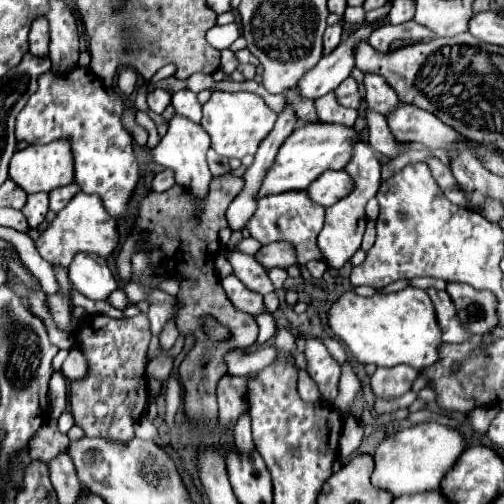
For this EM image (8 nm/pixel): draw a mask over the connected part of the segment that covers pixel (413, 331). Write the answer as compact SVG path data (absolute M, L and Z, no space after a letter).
M408 286L396 294L376 294L372 298L346 292L332 306L328 322L334 334L362 364L386 368L408 364L416 370L424 370L440 360L442 330L436 320L434 304L424 290Z

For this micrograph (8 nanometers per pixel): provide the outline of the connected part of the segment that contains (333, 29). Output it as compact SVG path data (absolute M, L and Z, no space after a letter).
M336 22L332 26L326 28L326 34L324 34L324 54L332 52L332 48L336 48L342 40L342 26L344 22Z

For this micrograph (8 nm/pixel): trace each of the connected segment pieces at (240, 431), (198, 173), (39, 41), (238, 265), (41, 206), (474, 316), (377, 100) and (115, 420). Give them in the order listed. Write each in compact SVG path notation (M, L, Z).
M244 412L244 414L238 418L236 426L234 426L234 442L236 442L236 446L238 446L240 452L250 452L250 450L254 448L248 412Z
M174 114L170 120L170 128L168 128L166 136L160 140L160 144L154 150L146 150L146 152L148 152L152 162L156 162L164 168L172 168L176 172L178 184L184 184L184 188L188 188L196 198L202 198L208 192L208 186L212 180L212 174L208 170L208 162L206 162L208 148L210 148L208 132L200 124L188 120L180 114Z
M36 18L30 30L30 54L44 58L48 54L48 20L46 18Z
M232 252L230 254L230 264L234 268L234 274L254 292L260 292L262 296L266 296L268 292L274 290L270 278L268 278L268 272L266 268L254 258L254 256L248 256L248 254L242 254L242 252Z
M38 192L38 194L30 194L26 206L22 208L24 216L28 218L30 228L36 228L42 224L42 220L48 214L48 194L46 192Z
M450 282L446 292L452 296L460 322L474 334L486 334L496 328L498 312L496 312L496 296L490 290L476 290L470 284Z
M366 74L364 84L366 84L366 102L372 110L380 112L382 116L388 116L390 112L394 112L398 108L400 100L398 100L396 92L392 92L392 88L388 88L388 84L382 76Z
M144 314L114 320L108 316L86 318L78 332L76 342L88 360L88 376L72 382L70 410L76 424L90 438L110 438L126 444L134 438L134 422L144 414L148 404L148 384L144 378L144 358L150 344L150 322Z

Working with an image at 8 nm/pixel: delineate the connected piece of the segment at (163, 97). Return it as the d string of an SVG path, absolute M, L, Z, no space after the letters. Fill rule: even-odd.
M154 88L150 94L148 94L148 106L150 106L150 110L154 112L154 114L162 114L168 106L170 106L170 100L172 96L168 94L168 92L164 92L164 90L160 90L160 88Z

